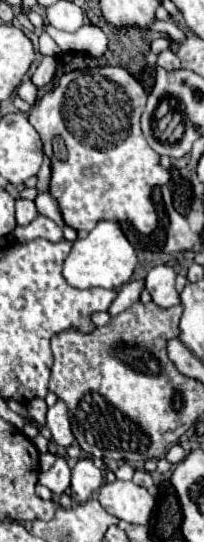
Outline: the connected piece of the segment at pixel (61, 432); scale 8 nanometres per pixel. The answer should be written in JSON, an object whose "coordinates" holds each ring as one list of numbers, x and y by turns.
{"coordinates":[[57,399,57,403,53,407,49,407,47,411,47,427,51,431,51,437,57,445,61,447,69,447,73,443,73,433,69,427,69,417,67,417,67,407,61,399]]}

